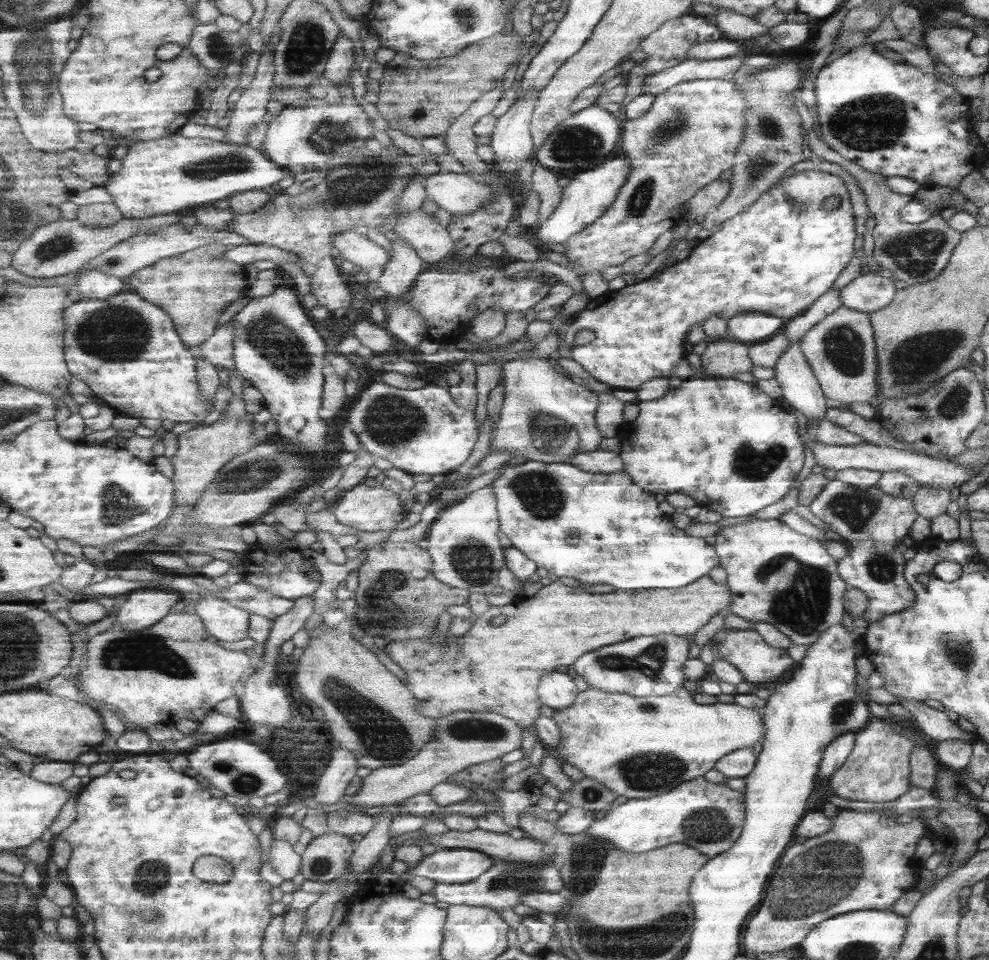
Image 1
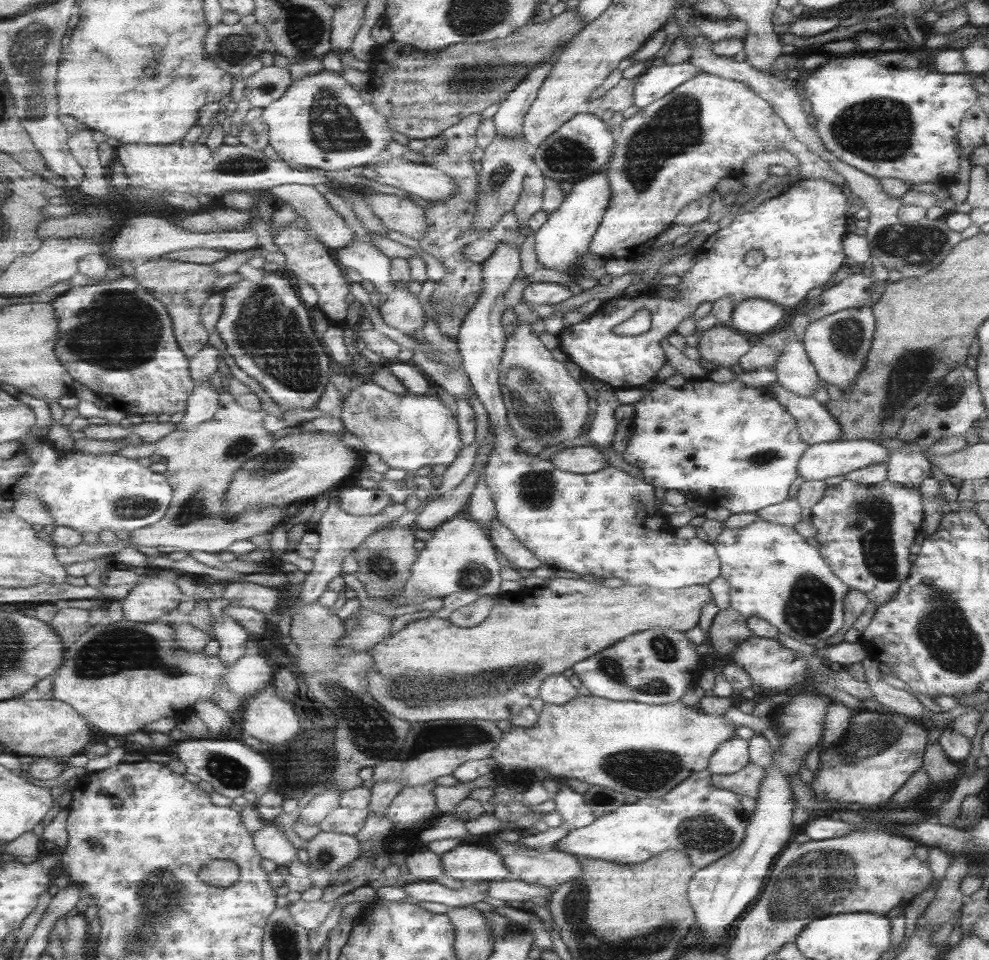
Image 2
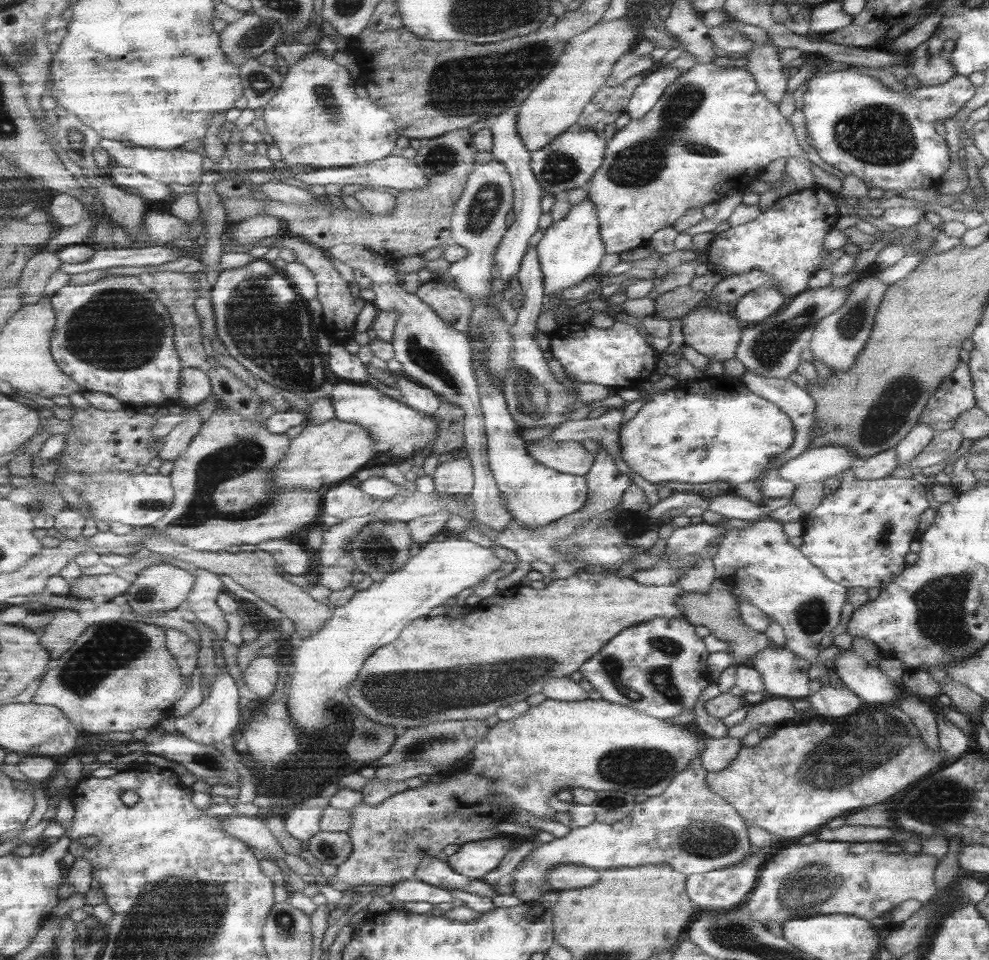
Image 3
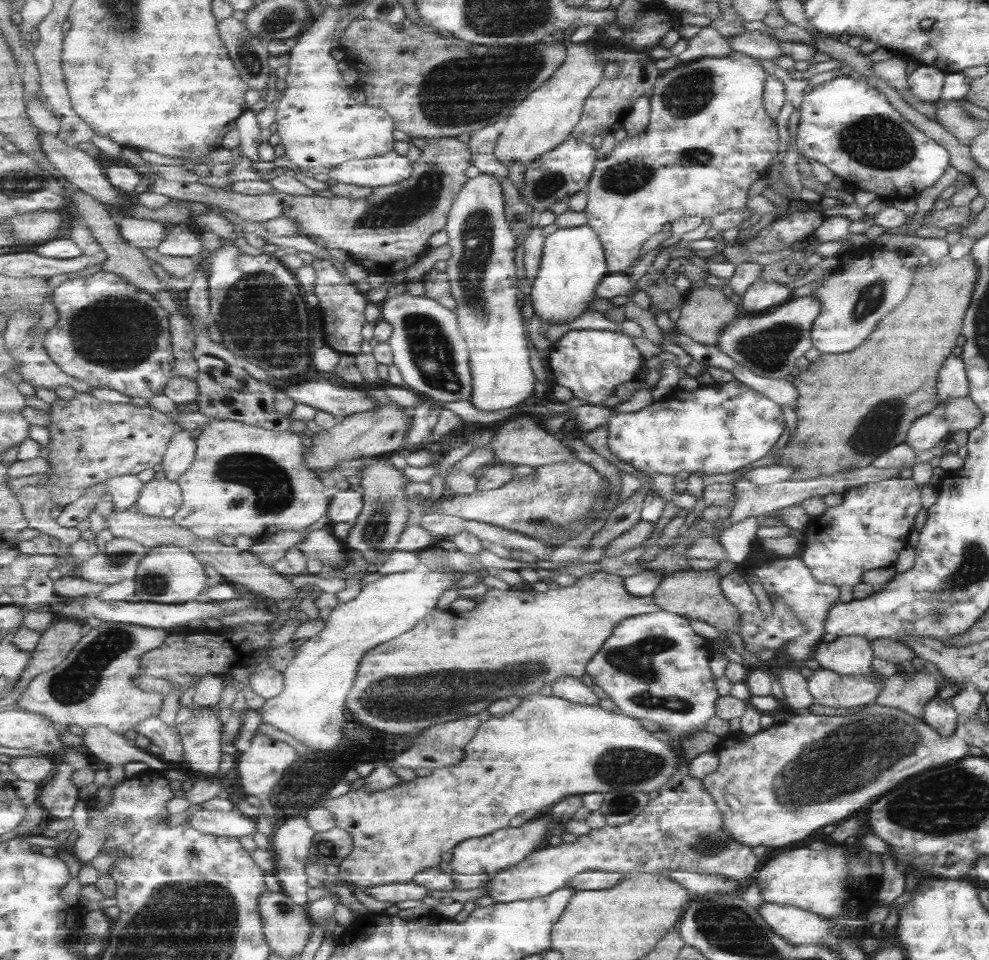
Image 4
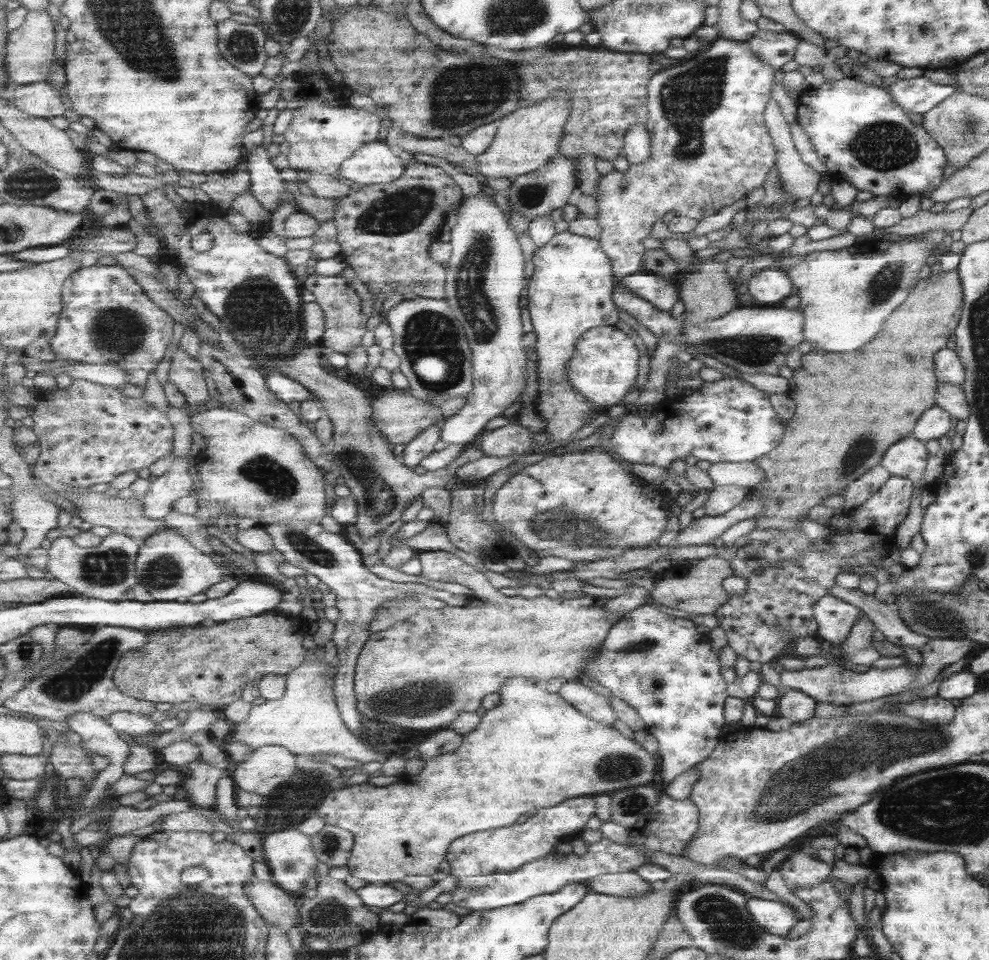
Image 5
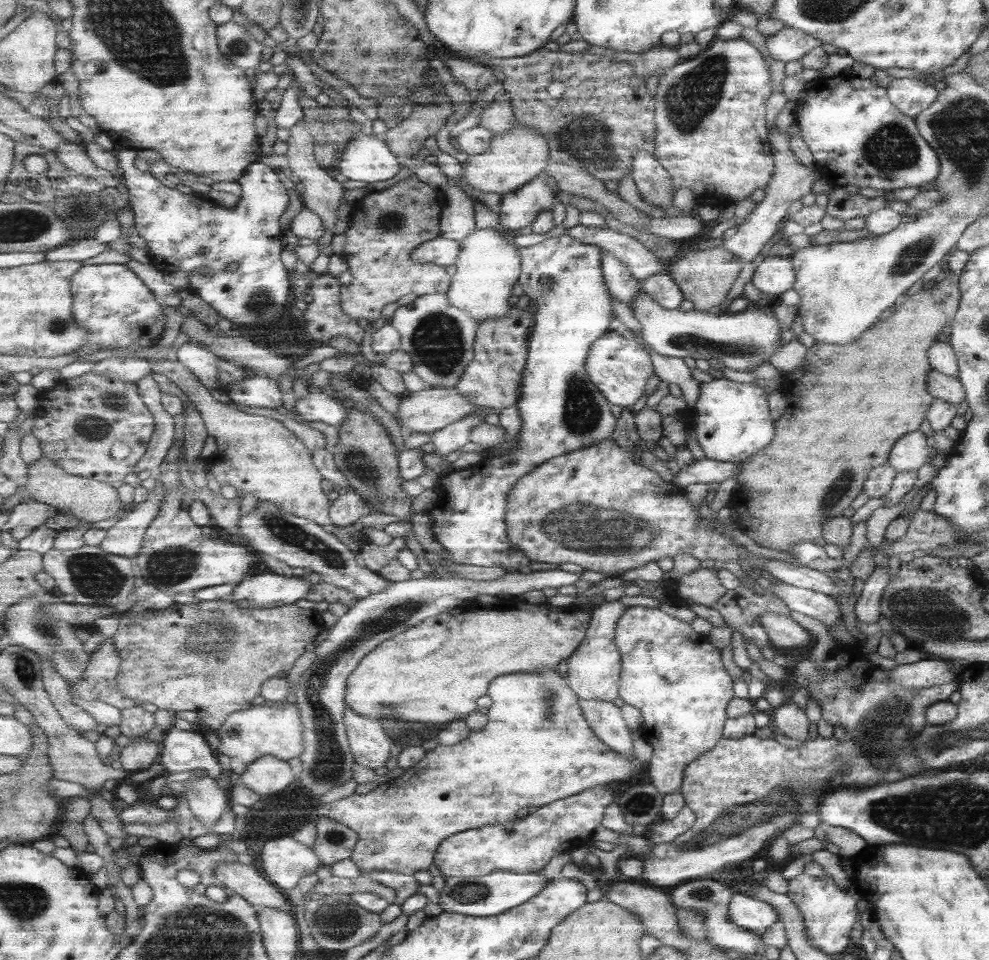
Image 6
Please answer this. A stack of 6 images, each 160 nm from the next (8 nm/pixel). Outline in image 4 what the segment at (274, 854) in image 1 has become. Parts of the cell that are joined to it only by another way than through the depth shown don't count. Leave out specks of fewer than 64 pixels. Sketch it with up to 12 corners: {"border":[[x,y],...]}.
{"border":[[191,810],[184,823],[205,834],[257,834],[255,819],[229,812]]}

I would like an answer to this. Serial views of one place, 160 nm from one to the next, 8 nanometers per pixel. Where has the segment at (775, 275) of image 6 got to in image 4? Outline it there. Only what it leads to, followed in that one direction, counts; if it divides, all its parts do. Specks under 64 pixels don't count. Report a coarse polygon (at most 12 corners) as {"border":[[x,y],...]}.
{"border":[[757,279],[745,289],[739,311],[771,311],[789,300],[791,291]]}

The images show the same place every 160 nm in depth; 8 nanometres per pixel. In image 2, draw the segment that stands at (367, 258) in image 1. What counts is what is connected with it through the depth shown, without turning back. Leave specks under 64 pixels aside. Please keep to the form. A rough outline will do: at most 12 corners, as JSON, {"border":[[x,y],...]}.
{"border":[[283,184],[269,194],[289,204],[334,255],[355,232],[317,188]]}

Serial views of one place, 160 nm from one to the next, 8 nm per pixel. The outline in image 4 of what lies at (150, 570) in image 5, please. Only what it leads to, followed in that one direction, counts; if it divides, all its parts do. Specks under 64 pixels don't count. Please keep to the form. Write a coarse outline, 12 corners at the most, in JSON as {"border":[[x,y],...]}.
{"border":[[186,549],[149,550],[136,575],[143,603],[181,605],[208,588]]}

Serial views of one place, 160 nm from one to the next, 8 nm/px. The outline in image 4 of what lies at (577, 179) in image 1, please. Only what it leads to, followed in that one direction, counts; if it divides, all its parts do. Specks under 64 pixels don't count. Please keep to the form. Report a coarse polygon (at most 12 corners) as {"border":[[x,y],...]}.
{"border":[[587,222],[544,244],[530,299],[549,326],[573,322],[610,274]]}

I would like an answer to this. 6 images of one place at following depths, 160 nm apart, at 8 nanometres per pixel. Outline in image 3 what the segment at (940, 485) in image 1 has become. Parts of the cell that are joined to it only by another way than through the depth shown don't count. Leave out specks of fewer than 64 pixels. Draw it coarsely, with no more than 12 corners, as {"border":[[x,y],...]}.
{"border":[[805,449],[779,465],[796,487],[823,482],[859,461],[849,449]]}

